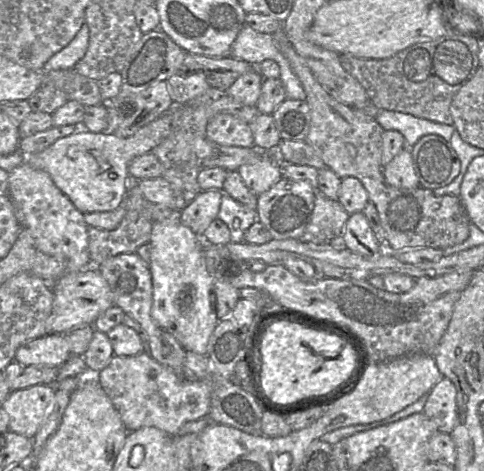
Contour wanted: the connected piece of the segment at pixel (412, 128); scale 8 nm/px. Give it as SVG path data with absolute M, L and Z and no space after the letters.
M379 110L376 114L376 121L384 131L400 132L404 136L408 148L412 148L421 137L430 134L450 141L455 131L454 125L435 123L410 114L390 110Z

